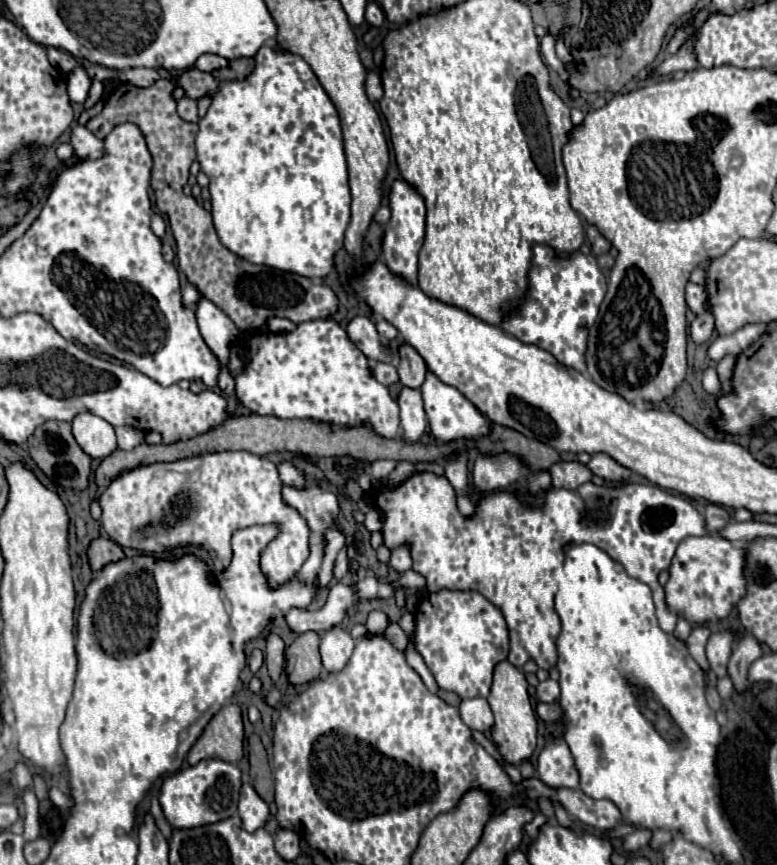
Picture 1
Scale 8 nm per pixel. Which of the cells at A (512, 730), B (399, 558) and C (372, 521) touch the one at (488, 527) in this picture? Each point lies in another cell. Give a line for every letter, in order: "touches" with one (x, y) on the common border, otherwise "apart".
A: touches (513, 665)
B: touches (409, 549)
C: touches (382, 517)

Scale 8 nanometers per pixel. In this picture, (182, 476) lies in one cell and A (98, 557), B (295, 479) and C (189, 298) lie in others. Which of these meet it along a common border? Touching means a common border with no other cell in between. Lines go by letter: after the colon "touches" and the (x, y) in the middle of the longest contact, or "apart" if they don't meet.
A: touches (112, 540)
B: touches (277, 473)
C: apart

